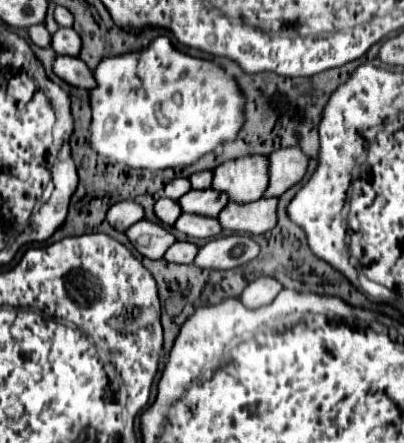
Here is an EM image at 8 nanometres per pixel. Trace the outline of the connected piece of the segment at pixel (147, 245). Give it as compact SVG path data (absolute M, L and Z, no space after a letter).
M147 219L137 221L135 225L131 225L125 235L129 237L131 245L149 259L161 259L165 255L165 251L175 243L175 237L163 229L157 223L151 223Z

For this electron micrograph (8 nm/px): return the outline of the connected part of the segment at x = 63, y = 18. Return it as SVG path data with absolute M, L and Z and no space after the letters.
M57 5L53 15L55 15L55 21L59 23L59 27L71 27L71 25L73 25L73 15L69 13L69 9L65 9L65 7Z

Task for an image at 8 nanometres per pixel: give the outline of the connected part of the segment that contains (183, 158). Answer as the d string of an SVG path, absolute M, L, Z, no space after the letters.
M155 37L147 47L131 53L103 57L93 69L97 87L89 89L91 125L89 147L117 163L133 169L175 169L199 161L203 155L217 151L225 143L233 143L245 125L245 95L215 59L197 59L179 51L169 37Z

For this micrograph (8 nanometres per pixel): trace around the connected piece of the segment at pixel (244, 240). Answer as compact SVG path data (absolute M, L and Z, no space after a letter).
M227 235L199 247L193 265L201 269L235 269L257 255L259 245L249 235Z

